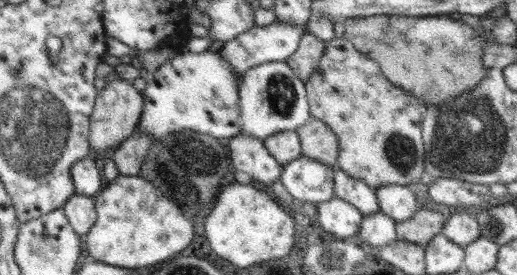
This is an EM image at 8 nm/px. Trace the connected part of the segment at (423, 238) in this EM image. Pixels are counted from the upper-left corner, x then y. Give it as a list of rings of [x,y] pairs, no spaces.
[[[418,208],[410,219],[395,222],[397,239],[426,246],[435,235],[441,233],[445,220],[441,212]]]

